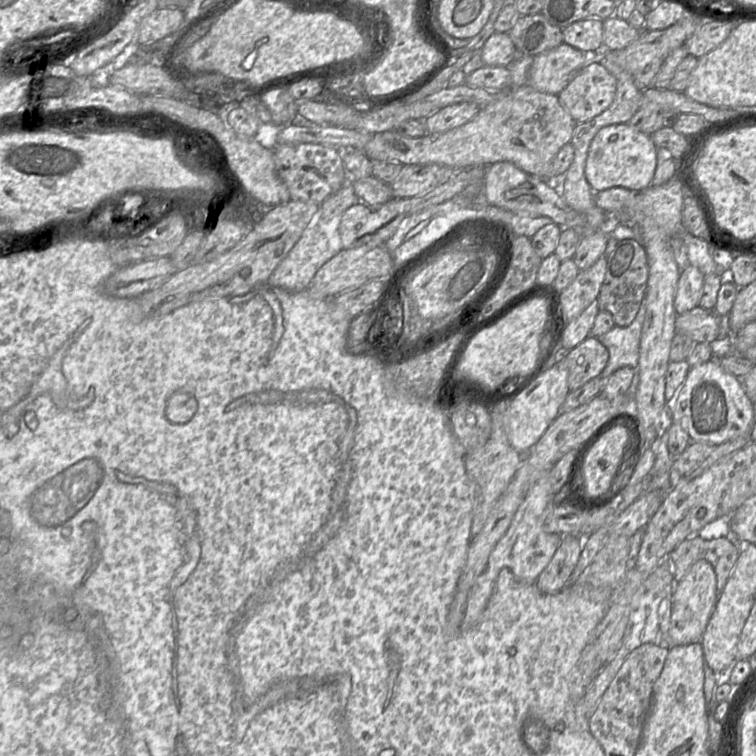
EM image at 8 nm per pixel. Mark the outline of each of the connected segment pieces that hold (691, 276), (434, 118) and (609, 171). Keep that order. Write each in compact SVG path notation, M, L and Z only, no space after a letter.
M692 265L681 272L674 299L677 315L684 314L699 306L704 280L705 276Z
M472 102L446 106L425 119L427 133L440 134L459 127L474 118L479 111L479 106Z
M629 123L601 128L592 139L585 166L585 177L594 192L623 187L640 192L651 185L656 169L657 147L650 138Z

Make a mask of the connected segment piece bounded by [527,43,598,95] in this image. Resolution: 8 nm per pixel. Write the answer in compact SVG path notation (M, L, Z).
M561 43L557 47L533 56L533 62L528 72L527 85L536 91L558 95L591 59L598 57L590 55L569 44Z

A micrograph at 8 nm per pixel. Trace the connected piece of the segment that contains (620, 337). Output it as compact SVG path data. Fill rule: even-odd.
M646 294L633 322L627 327L615 326L599 337L609 352L609 361L601 377L607 380L616 370L623 367L637 369L640 355L640 339L646 315Z

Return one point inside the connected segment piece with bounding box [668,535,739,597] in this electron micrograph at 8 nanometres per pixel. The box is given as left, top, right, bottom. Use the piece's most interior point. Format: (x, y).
(721, 553)

